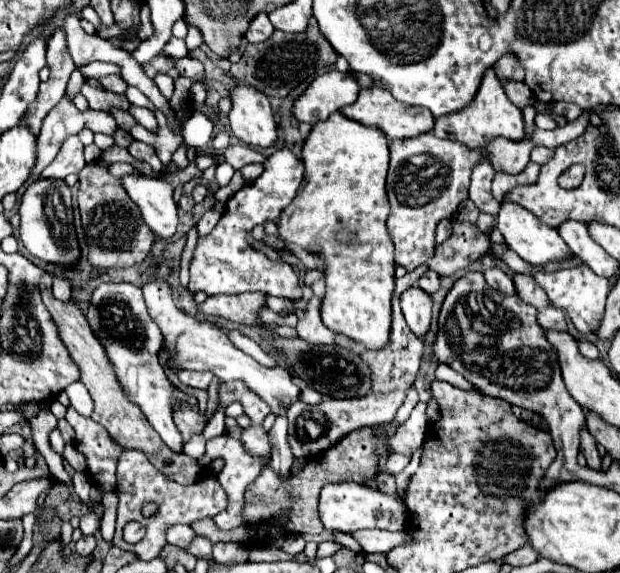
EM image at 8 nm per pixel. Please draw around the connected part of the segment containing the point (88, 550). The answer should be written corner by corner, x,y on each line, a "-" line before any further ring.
82,536
82,538
76,542
76,552
78,552
80,556
90,556
94,548
96,548
94,536

